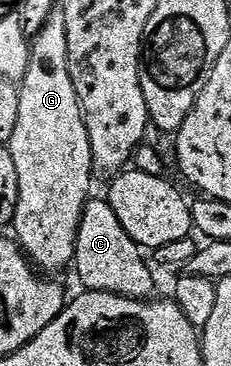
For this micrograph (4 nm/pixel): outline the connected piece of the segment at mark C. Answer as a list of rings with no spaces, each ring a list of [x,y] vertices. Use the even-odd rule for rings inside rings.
[[[89,198],[78,225],[74,268],[84,291],[114,293],[127,299],[151,300],[156,291],[153,268],[144,260],[145,252],[122,229],[122,221],[114,214],[107,198]],[[152,270],[152,271],[151,271]]]

